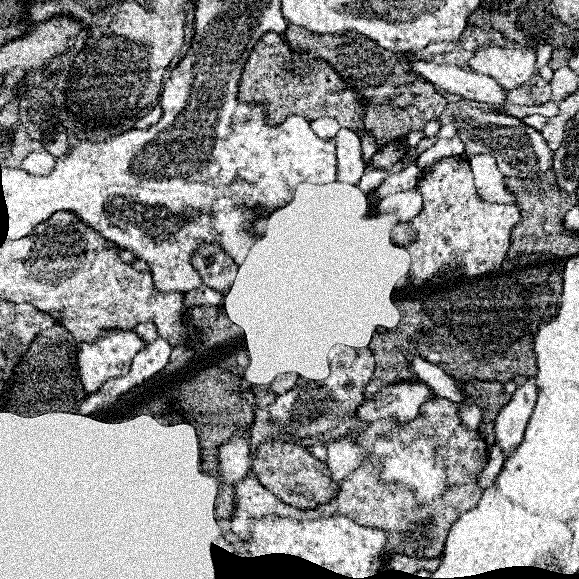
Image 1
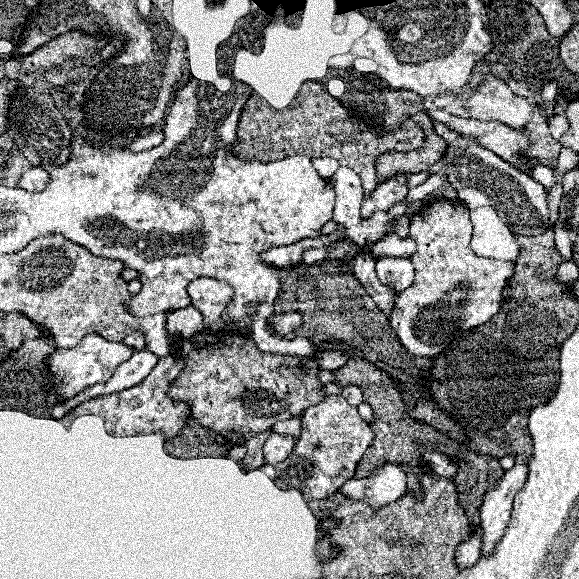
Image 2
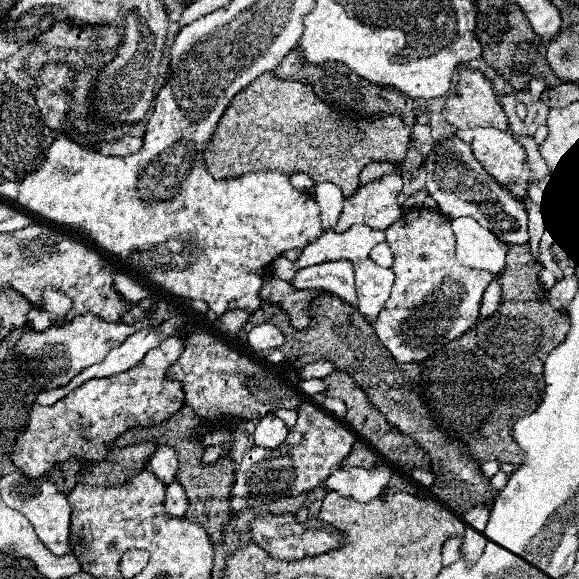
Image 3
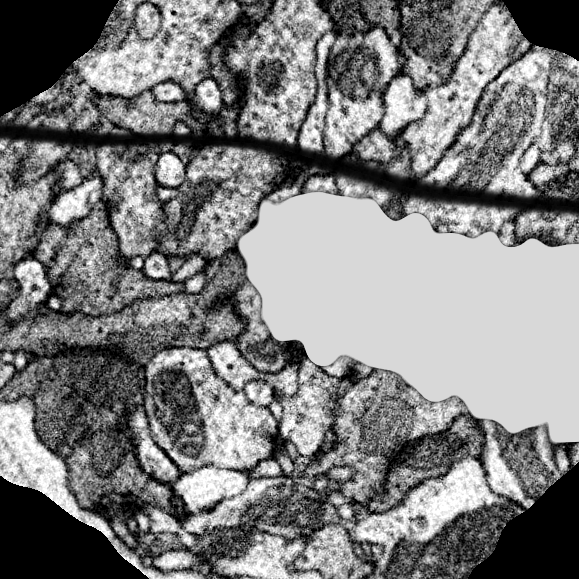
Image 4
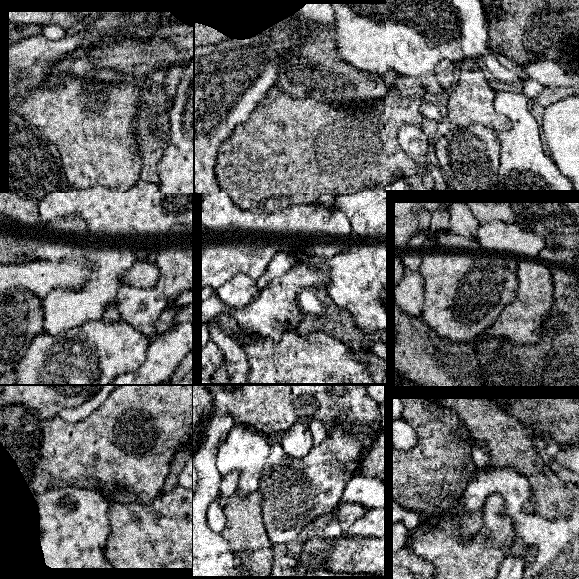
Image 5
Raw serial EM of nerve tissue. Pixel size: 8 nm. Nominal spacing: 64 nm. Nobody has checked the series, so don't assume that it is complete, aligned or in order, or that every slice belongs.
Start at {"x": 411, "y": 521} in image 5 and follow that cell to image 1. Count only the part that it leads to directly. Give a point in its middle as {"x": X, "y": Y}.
{"x": 400, "y": 403}

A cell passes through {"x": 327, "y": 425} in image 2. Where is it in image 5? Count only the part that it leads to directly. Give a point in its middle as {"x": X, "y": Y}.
{"x": 295, "y": 493}

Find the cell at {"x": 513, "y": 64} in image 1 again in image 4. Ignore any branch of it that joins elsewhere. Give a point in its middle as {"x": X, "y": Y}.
{"x": 329, "y": 551}

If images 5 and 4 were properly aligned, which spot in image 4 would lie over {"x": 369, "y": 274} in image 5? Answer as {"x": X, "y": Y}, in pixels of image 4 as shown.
{"x": 250, "y": 325}

